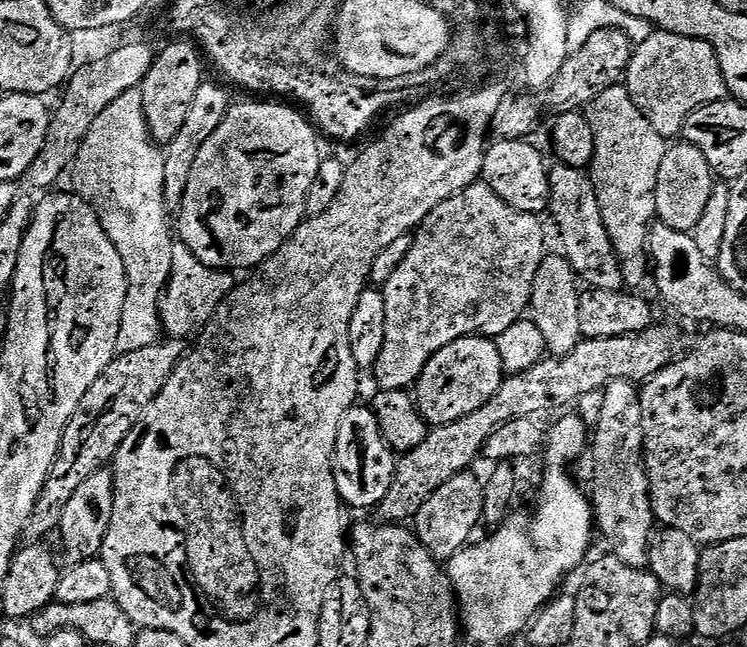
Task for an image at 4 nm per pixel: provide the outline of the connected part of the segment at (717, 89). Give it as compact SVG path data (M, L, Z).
M652 30L652 33L640 45L636 44L631 49L626 78L628 78L626 87L630 98L638 106L638 110L642 110L642 114L650 122L650 126L654 126L654 130L658 130L658 134L665 138L671 137L676 119L678 119L678 124L681 117L693 106L700 106L705 102L720 102L726 96L724 80L720 77L720 67L712 47L705 40L695 40L689 36L663 30Z

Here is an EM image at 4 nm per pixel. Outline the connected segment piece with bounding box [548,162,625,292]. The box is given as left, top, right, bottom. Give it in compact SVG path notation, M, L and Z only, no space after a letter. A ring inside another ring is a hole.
M559 162L551 165L548 174L550 213L556 219L560 231L562 255L575 269L577 277L585 285L602 290L621 291L625 287L620 255L614 250L610 234L602 222L602 210L598 206L596 188L585 169L572 168Z

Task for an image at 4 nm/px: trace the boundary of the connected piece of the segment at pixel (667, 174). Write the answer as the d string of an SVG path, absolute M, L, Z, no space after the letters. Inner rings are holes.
M679 142L665 147L664 157L656 178L656 216L659 223L670 226L674 230L691 232L698 226L698 218L702 218L702 210L706 210L706 202L710 202L712 185L712 168L708 165L709 157L698 151L693 144Z

